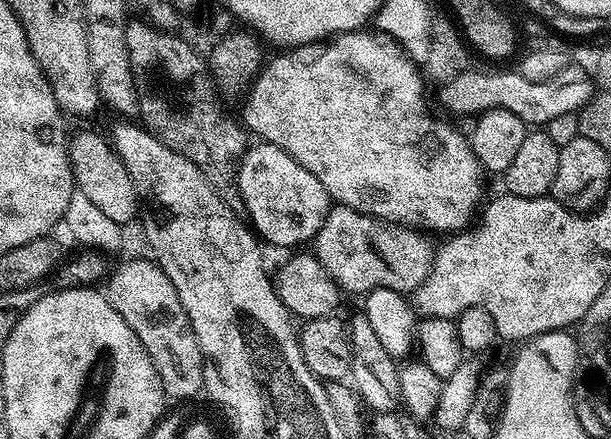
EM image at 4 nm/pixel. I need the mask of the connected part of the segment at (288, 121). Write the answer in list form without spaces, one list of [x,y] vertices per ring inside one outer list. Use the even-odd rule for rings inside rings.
[[[376,30],[342,32],[340,36],[332,37],[328,44],[329,46],[323,49],[314,60],[296,60],[293,57],[296,55],[293,54],[277,54],[270,64],[268,61],[260,75],[254,79],[247,93],[247,99],[244,101],[244,103],[246,102],[244,127],[254,137],[257,135],[258,141],[279,146],[279,150],[291,154],[291,158],[295,158],[295,162],[299,162],[299,166],[307,166],[307,170],[311,170],[311,174],[315,174],[315,178],[319,178],[319,182],[323,182],[330,201],[347,206],[351,210],[359,210],[363,214],[375,217],[376,220],[384,220],[386,224],[420,230],[425,234],[430,234],[429,232],[456,234],[466,231],[474,223],[475,217],[482,207],[481,195],[485,192],[487,173],[475,158],[467,136],[452,123],[449,125],[447,121],[440,120],[429,109],[429,100],[425,97],[427,80],[422,69],[405,55],[401,44],[385,32]]]

